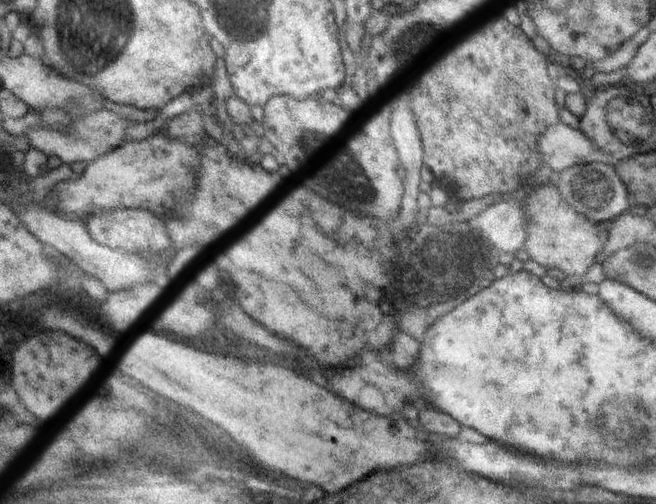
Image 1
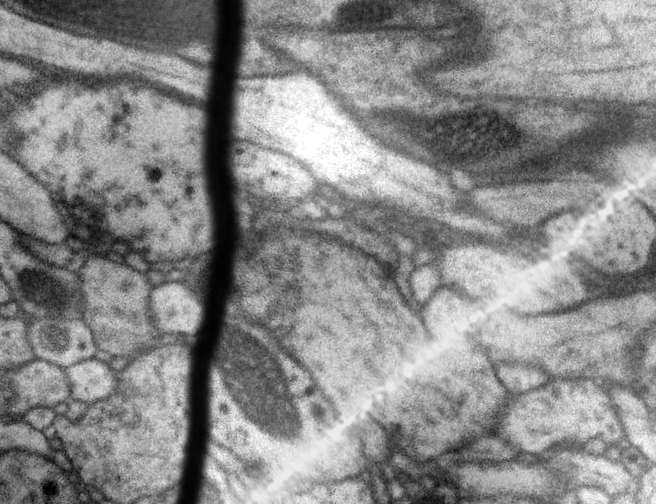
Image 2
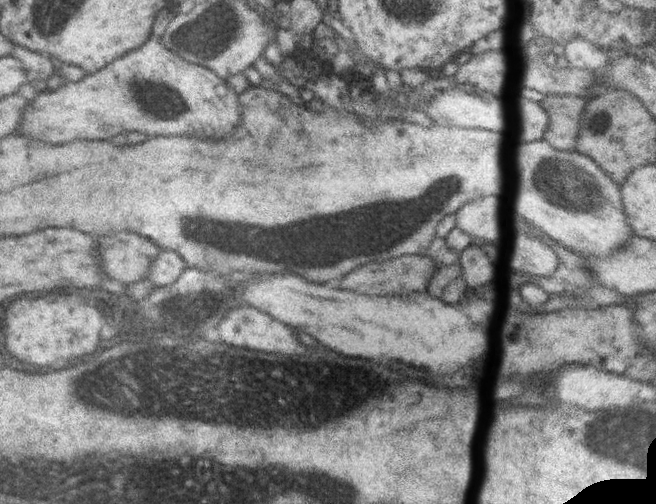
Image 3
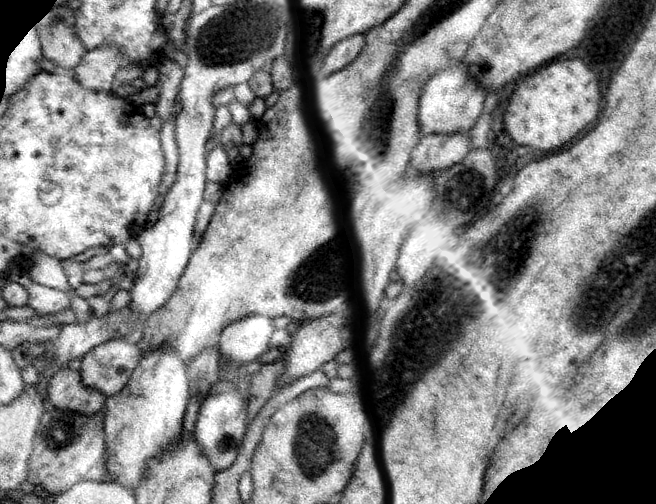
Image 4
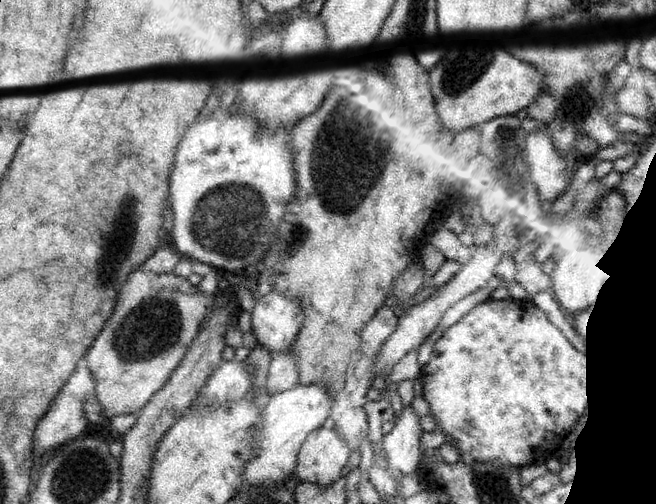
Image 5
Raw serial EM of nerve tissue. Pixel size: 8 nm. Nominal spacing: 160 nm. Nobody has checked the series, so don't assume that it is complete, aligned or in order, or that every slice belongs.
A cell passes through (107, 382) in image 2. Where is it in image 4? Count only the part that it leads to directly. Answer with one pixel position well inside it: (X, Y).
(225, 45)

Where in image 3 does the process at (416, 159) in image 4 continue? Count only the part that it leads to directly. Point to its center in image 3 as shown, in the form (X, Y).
(167, 268)

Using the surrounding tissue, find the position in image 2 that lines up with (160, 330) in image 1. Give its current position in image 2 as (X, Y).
(457, 241)

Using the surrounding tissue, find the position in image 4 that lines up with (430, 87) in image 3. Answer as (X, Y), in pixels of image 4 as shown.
(158, 241)

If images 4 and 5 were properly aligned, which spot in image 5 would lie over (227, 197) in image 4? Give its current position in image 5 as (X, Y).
(396, 289)

